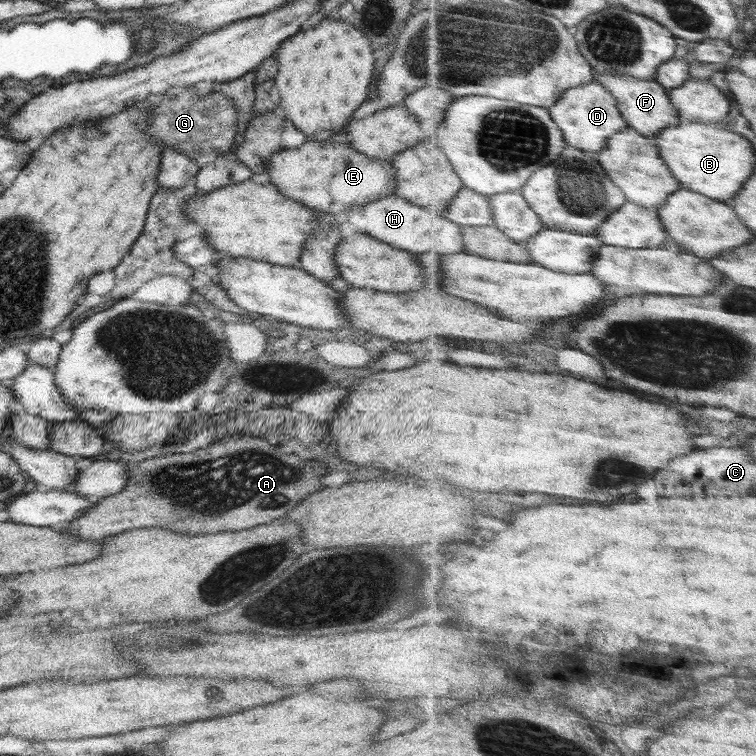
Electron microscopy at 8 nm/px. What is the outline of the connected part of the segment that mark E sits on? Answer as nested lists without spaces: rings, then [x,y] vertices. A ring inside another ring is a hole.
[[[306,141],[302,146],[295,149],[282,149],[271,154],[267,166],[270,183],[275,184],[283,196],[287,196],[308,208],[318,212],[335,215],[344,212],[348,208],[380,200],[385,196],[392,195],[395,191],[395,170],[391,161],[372,159],[358,152],[348,142],[336,141]]]

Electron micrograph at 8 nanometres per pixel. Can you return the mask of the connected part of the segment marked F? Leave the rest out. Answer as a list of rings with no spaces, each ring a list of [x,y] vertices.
[[[596,71],[596,81],[600,81],[618,98],[618,108],[625,115],[630,127],[639,130],[642,134],[655,137],[665,128],[678,126],[684,122],[681,119],[680,109],[671,102],[670,89],[654,80],[644,80],[628,75],[615,75]]]

